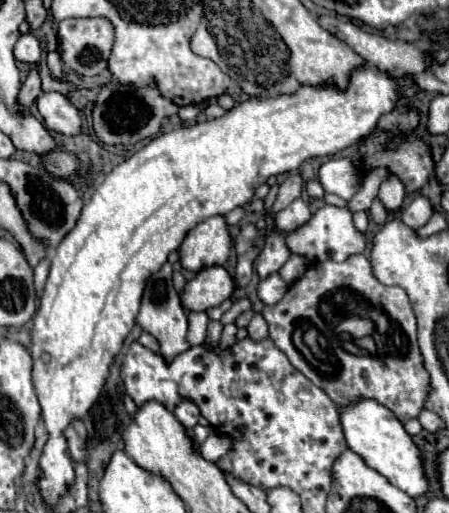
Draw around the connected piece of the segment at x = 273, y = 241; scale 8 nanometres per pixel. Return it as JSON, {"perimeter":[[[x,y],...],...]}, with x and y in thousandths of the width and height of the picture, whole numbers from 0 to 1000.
{"perimeter":[[[612,450],[595,462],[595,474],[586,481],[586,489],[572,501],[572,532],[581,544],[599,540],[604,532],[617,532],[635,509],[648,501],[644,481],[635,478],[635,466]]]}

